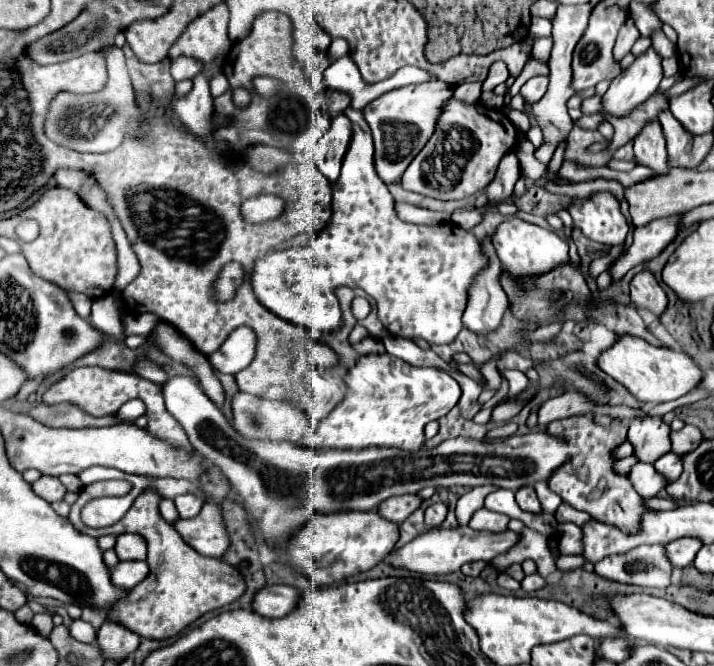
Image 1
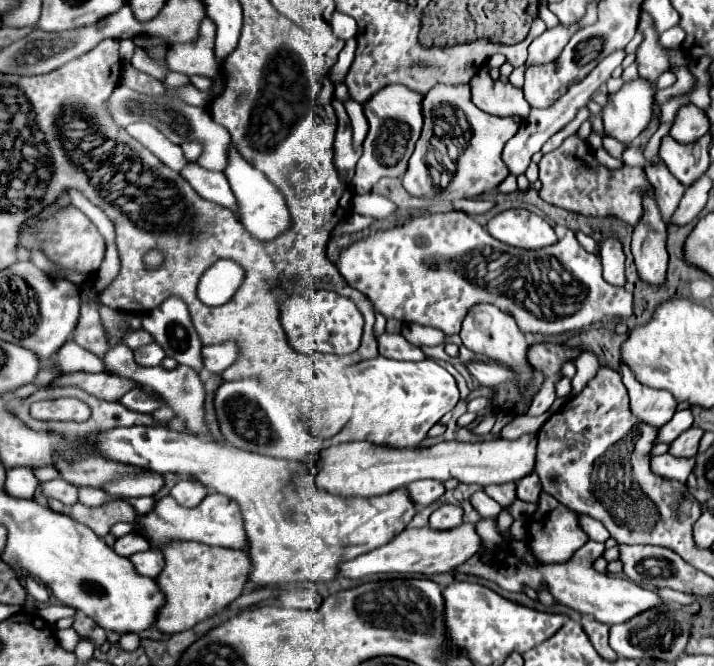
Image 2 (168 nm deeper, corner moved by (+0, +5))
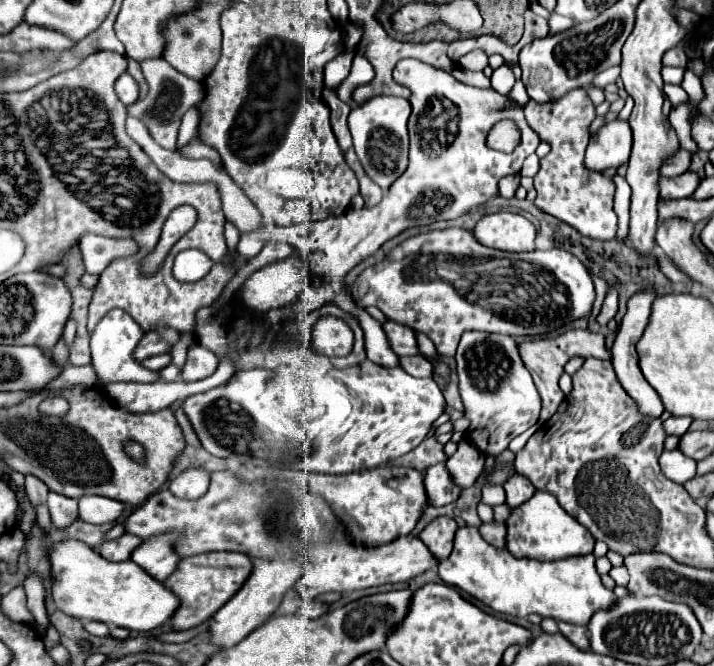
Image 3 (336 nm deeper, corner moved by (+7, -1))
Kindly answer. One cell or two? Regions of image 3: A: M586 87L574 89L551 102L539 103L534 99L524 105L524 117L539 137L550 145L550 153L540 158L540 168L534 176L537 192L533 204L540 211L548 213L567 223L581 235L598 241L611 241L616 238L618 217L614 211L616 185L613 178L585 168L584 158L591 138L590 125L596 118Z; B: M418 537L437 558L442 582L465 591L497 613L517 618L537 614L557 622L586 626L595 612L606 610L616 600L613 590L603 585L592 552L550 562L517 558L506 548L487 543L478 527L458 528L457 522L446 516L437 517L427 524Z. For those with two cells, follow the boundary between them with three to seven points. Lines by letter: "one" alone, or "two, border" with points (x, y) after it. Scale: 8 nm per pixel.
A: one
B: two, border (458, 528), (454, 532), (451, 551), (438, 562)

